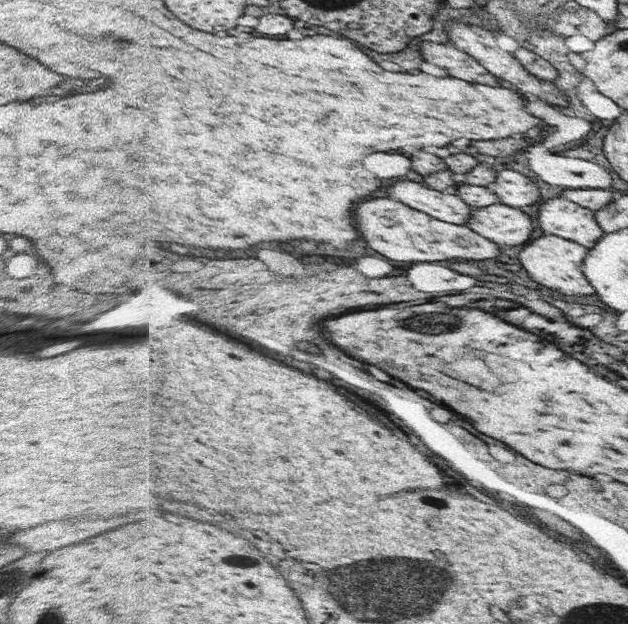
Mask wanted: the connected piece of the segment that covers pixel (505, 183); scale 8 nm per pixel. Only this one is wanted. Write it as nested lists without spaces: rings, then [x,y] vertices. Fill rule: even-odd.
[[[511,169],[498,171],[498,176],[488,188],[498,194],[499,203],[512,207],[532,205],[540,197],[538,187],[528,177]]]

